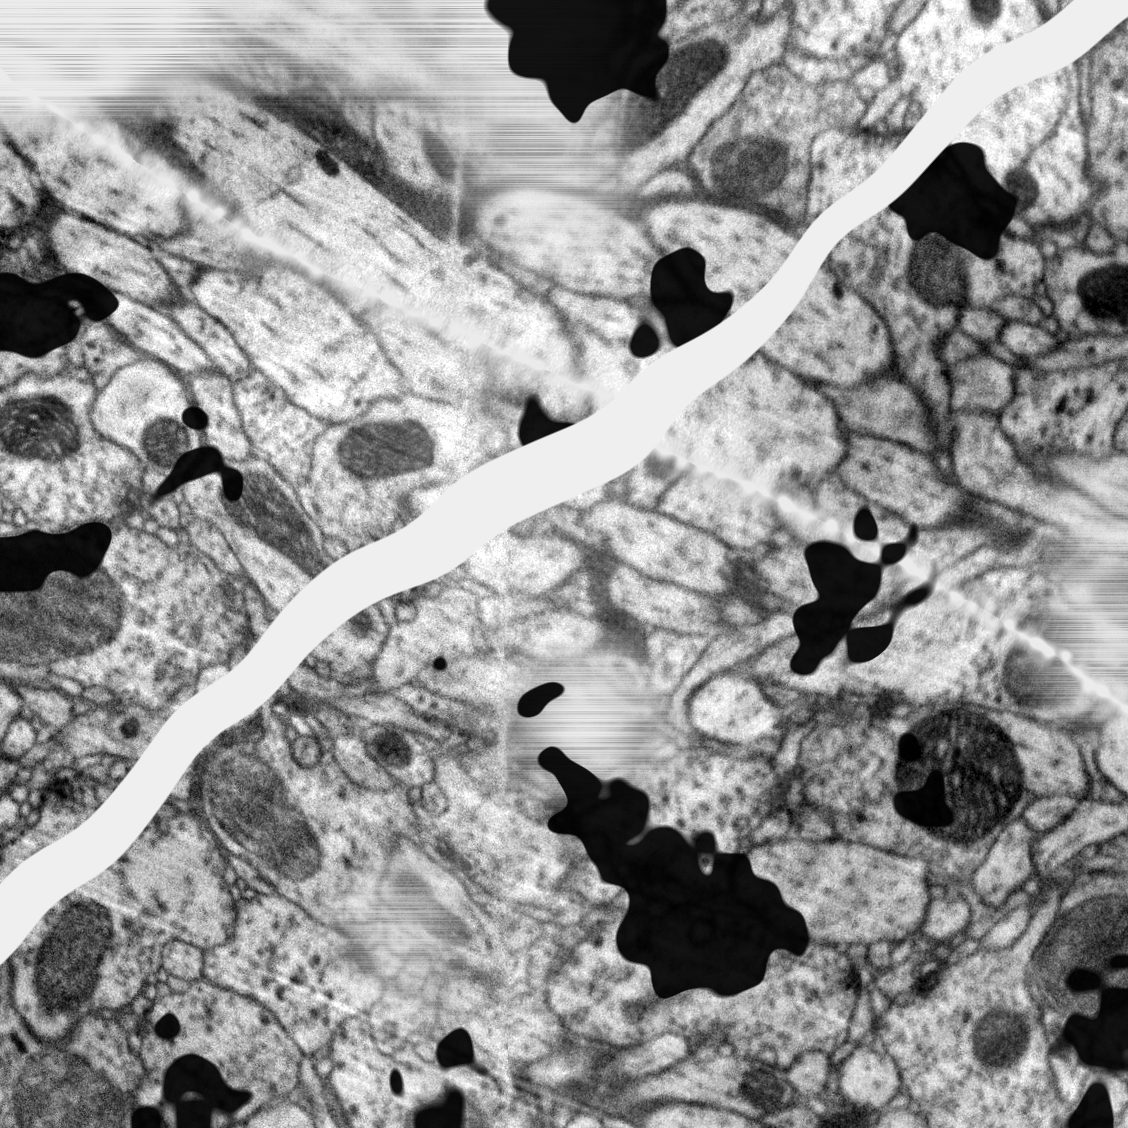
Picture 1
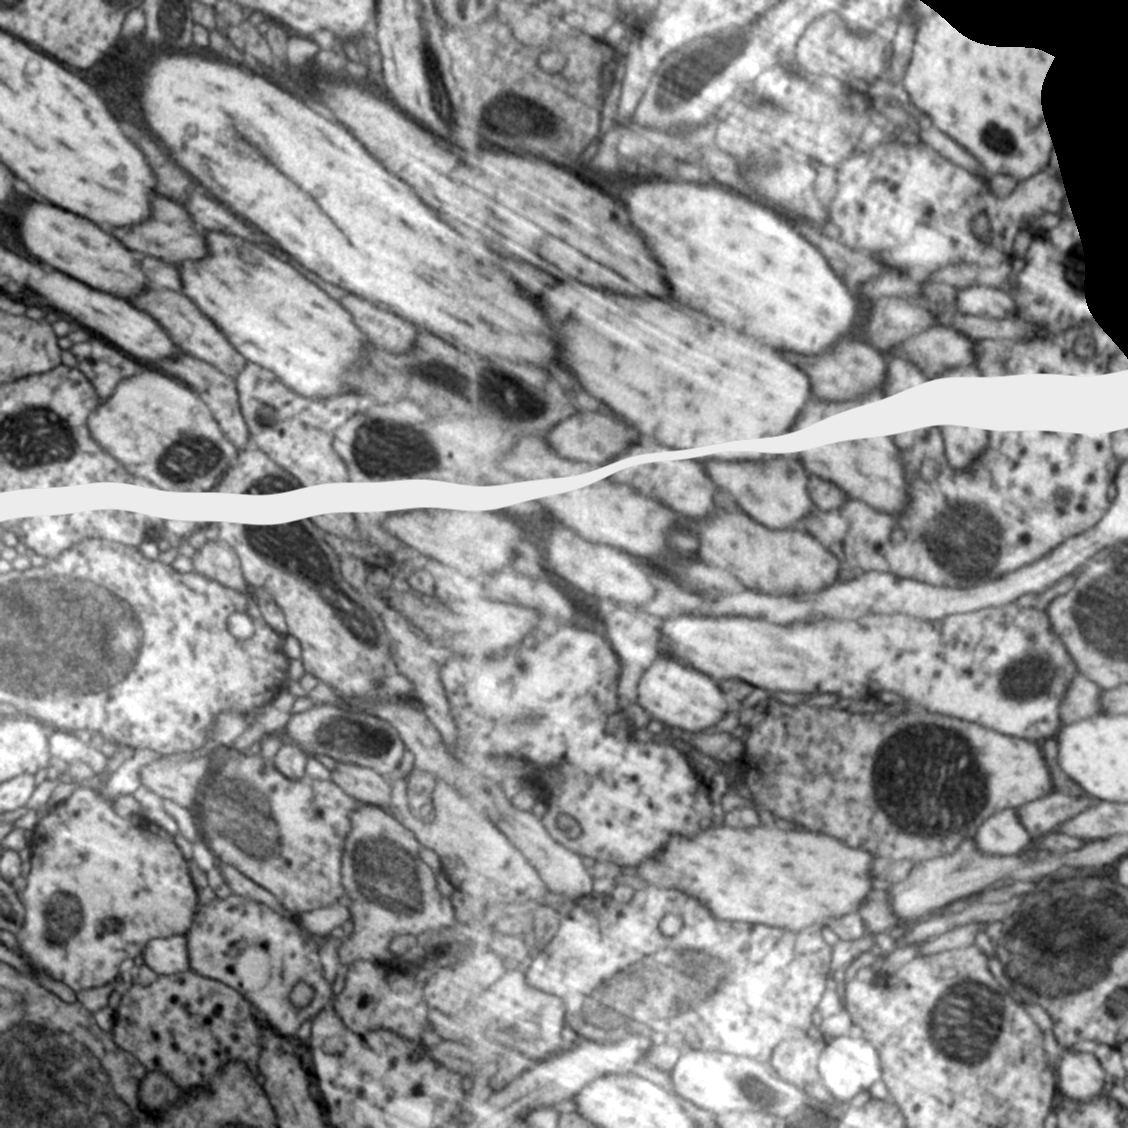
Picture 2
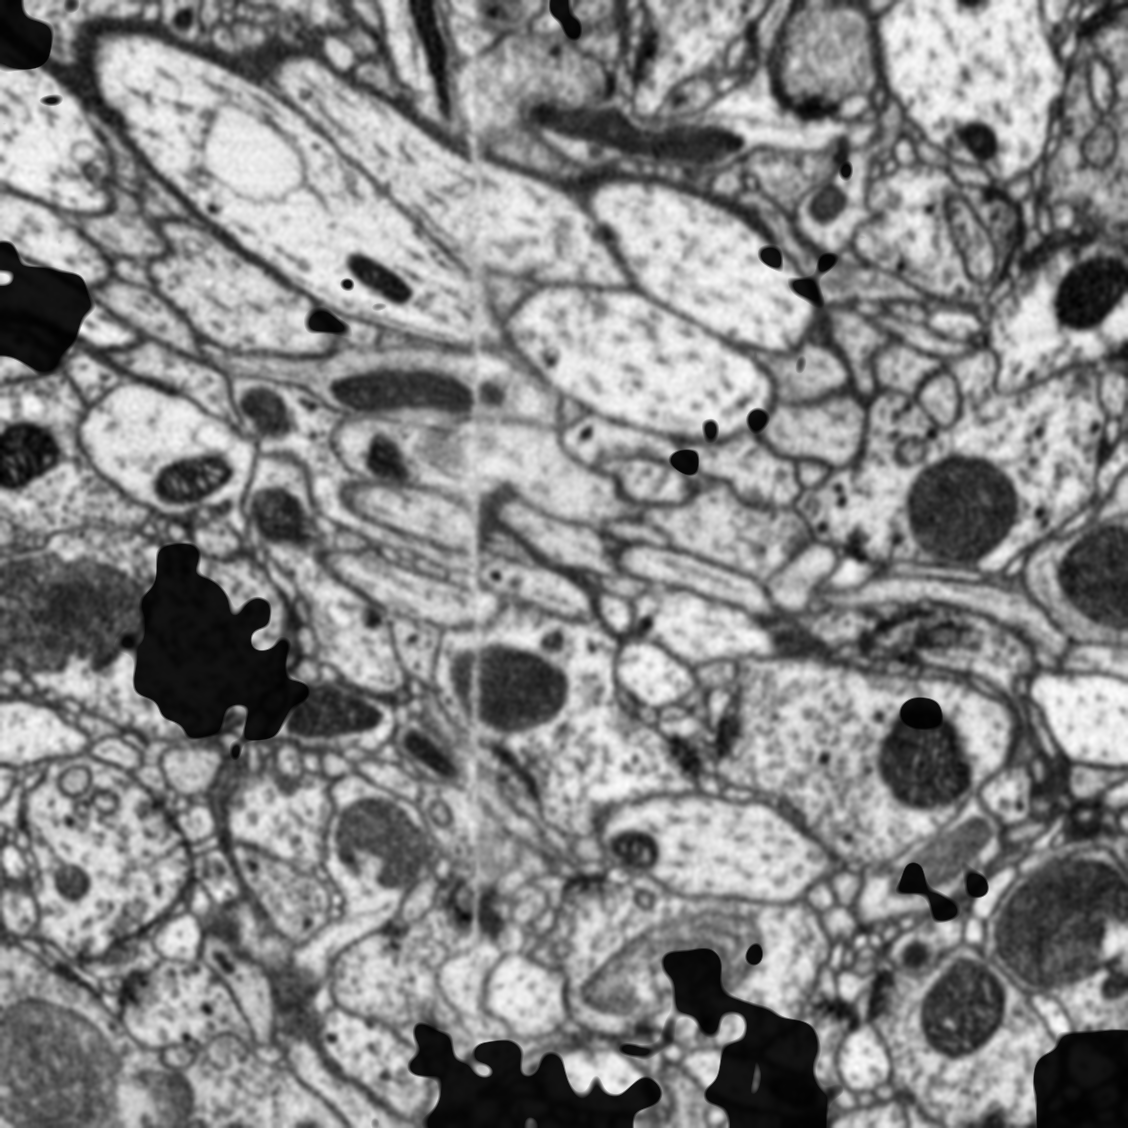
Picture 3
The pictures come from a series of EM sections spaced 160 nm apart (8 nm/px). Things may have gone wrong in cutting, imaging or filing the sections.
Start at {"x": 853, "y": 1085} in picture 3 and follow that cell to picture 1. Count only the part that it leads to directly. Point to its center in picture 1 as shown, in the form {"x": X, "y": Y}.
{"x": 869, "y": 1080}

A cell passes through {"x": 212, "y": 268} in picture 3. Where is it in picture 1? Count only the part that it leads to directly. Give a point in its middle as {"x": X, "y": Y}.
{"x": 327, "y": 363}

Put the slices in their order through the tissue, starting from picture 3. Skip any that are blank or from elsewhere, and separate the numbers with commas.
3, 2, 1

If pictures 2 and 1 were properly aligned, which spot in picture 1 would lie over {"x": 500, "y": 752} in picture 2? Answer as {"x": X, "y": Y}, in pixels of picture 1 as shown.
{"x": 527, "y": 760}

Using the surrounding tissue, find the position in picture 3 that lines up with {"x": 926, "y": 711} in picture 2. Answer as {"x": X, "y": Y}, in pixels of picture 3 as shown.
{"x": 923, "y": 681}

